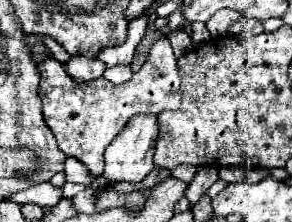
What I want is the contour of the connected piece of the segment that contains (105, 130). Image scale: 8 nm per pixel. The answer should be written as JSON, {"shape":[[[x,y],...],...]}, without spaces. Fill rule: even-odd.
{"shape":[[[160,38],[152,50],[148,60],[144,62],[144,66],[122,86],[116,86],[112,82],[108,82],[106,78],[96,78],[90,82],[76,82],[68,72],[66,66],[58,60],[54,60],[52,56],[46,56],[46,44],[40,40],[32,46],[32,56],[38,58],[38,70],[42,76],[42,110],[44,110],[44,122],[46,126],[52,130],[52,134],[56,136],[56,142],[60,146],[60,150],[66,156],[74,156],[80,162],[84,162],[90,170],[92,176],[100,176],[102,174],[102,166],[104,166],[104,150],[106,146],[120,134],[122,126],[128,122],[130,116],[134,114],[142,114],[142,112],[152,112],[152,114],[160,114],[162,110],[176,110],[180,106],[182,94],[180,94],[180,74],[176,68],[176,58],[172,52],[172,46],[168,42],[168,38]]]}

